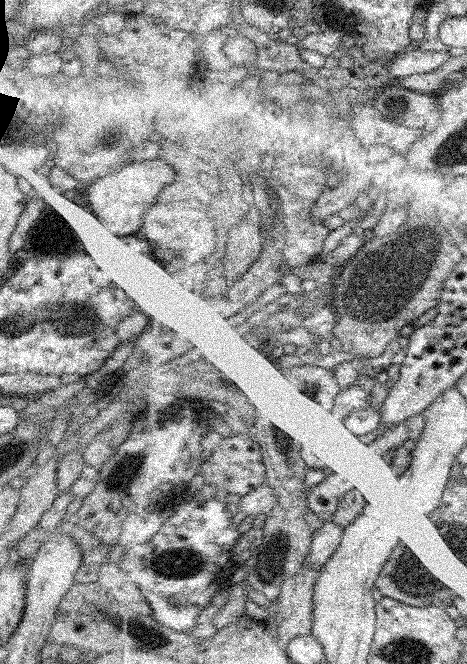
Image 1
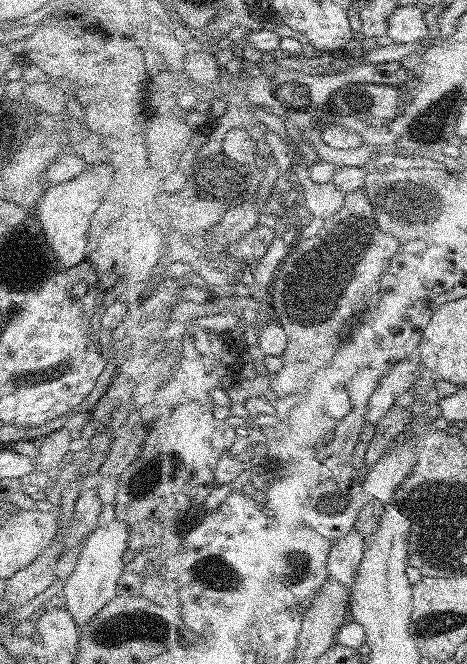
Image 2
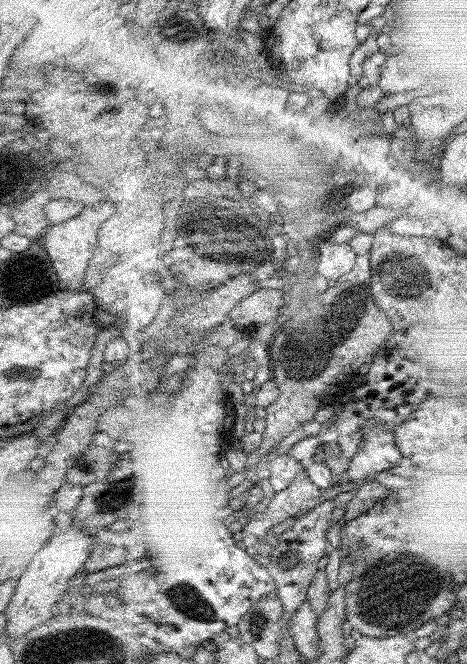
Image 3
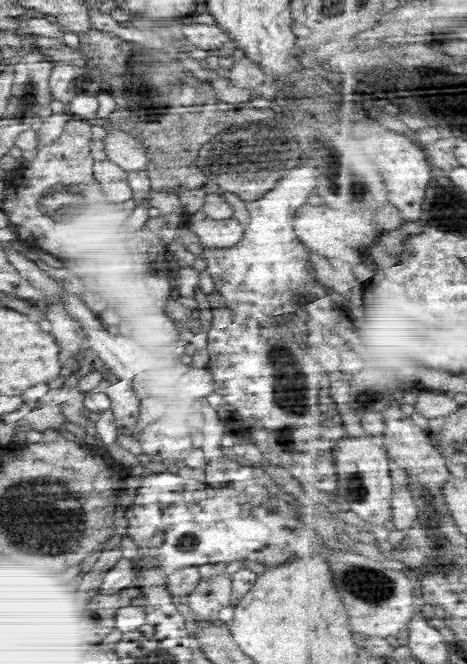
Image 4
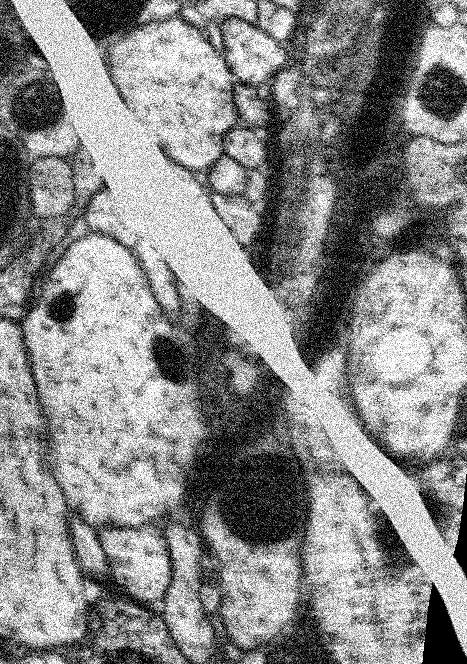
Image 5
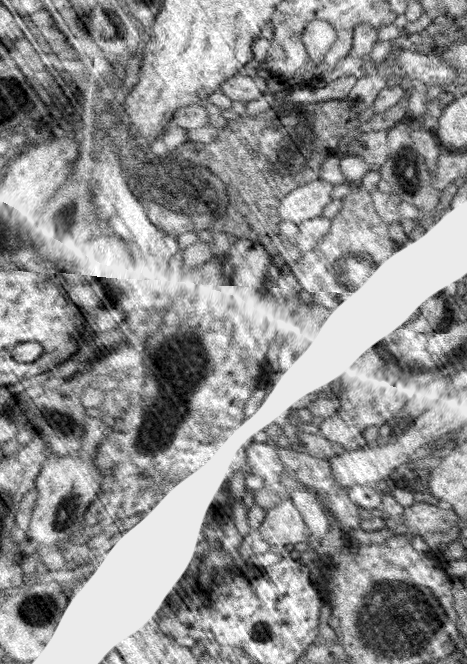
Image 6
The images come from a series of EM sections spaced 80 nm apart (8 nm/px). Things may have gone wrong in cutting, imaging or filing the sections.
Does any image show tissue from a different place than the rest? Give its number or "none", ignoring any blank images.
5

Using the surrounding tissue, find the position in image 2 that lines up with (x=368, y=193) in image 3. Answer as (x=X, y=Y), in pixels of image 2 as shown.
(x=360, y=131)

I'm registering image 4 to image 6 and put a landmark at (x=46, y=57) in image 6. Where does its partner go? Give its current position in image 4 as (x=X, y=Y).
(x=396, y=41)

